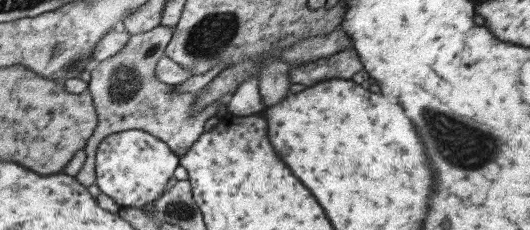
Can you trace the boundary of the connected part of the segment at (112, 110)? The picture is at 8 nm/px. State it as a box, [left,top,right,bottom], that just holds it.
[75,24,228,187]

